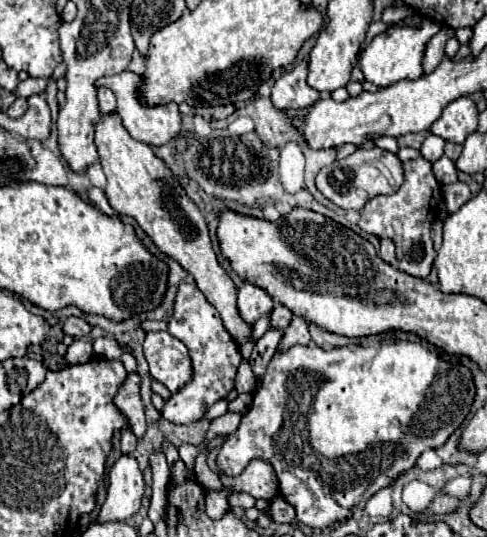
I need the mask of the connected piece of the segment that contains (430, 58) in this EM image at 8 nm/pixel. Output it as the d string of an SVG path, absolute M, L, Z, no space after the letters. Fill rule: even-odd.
M443 27L435 37L429 39L429 43L425 47L425 53L423 53L423 71L425 73L431 73L431 71L437 69L437 65L445 57L445 51L443 51L445 41L453 35L455 35L455 31L451 27Z

